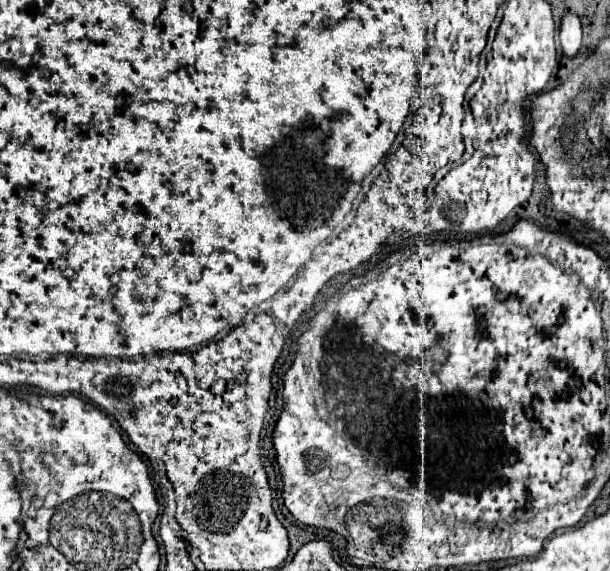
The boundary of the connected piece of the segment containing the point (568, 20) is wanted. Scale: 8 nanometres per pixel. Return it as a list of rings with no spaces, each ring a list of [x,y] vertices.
[[[566,12],[560,22],[560,46],[566,56],[574,56],[582,46],[582,24],[578,14]]]

